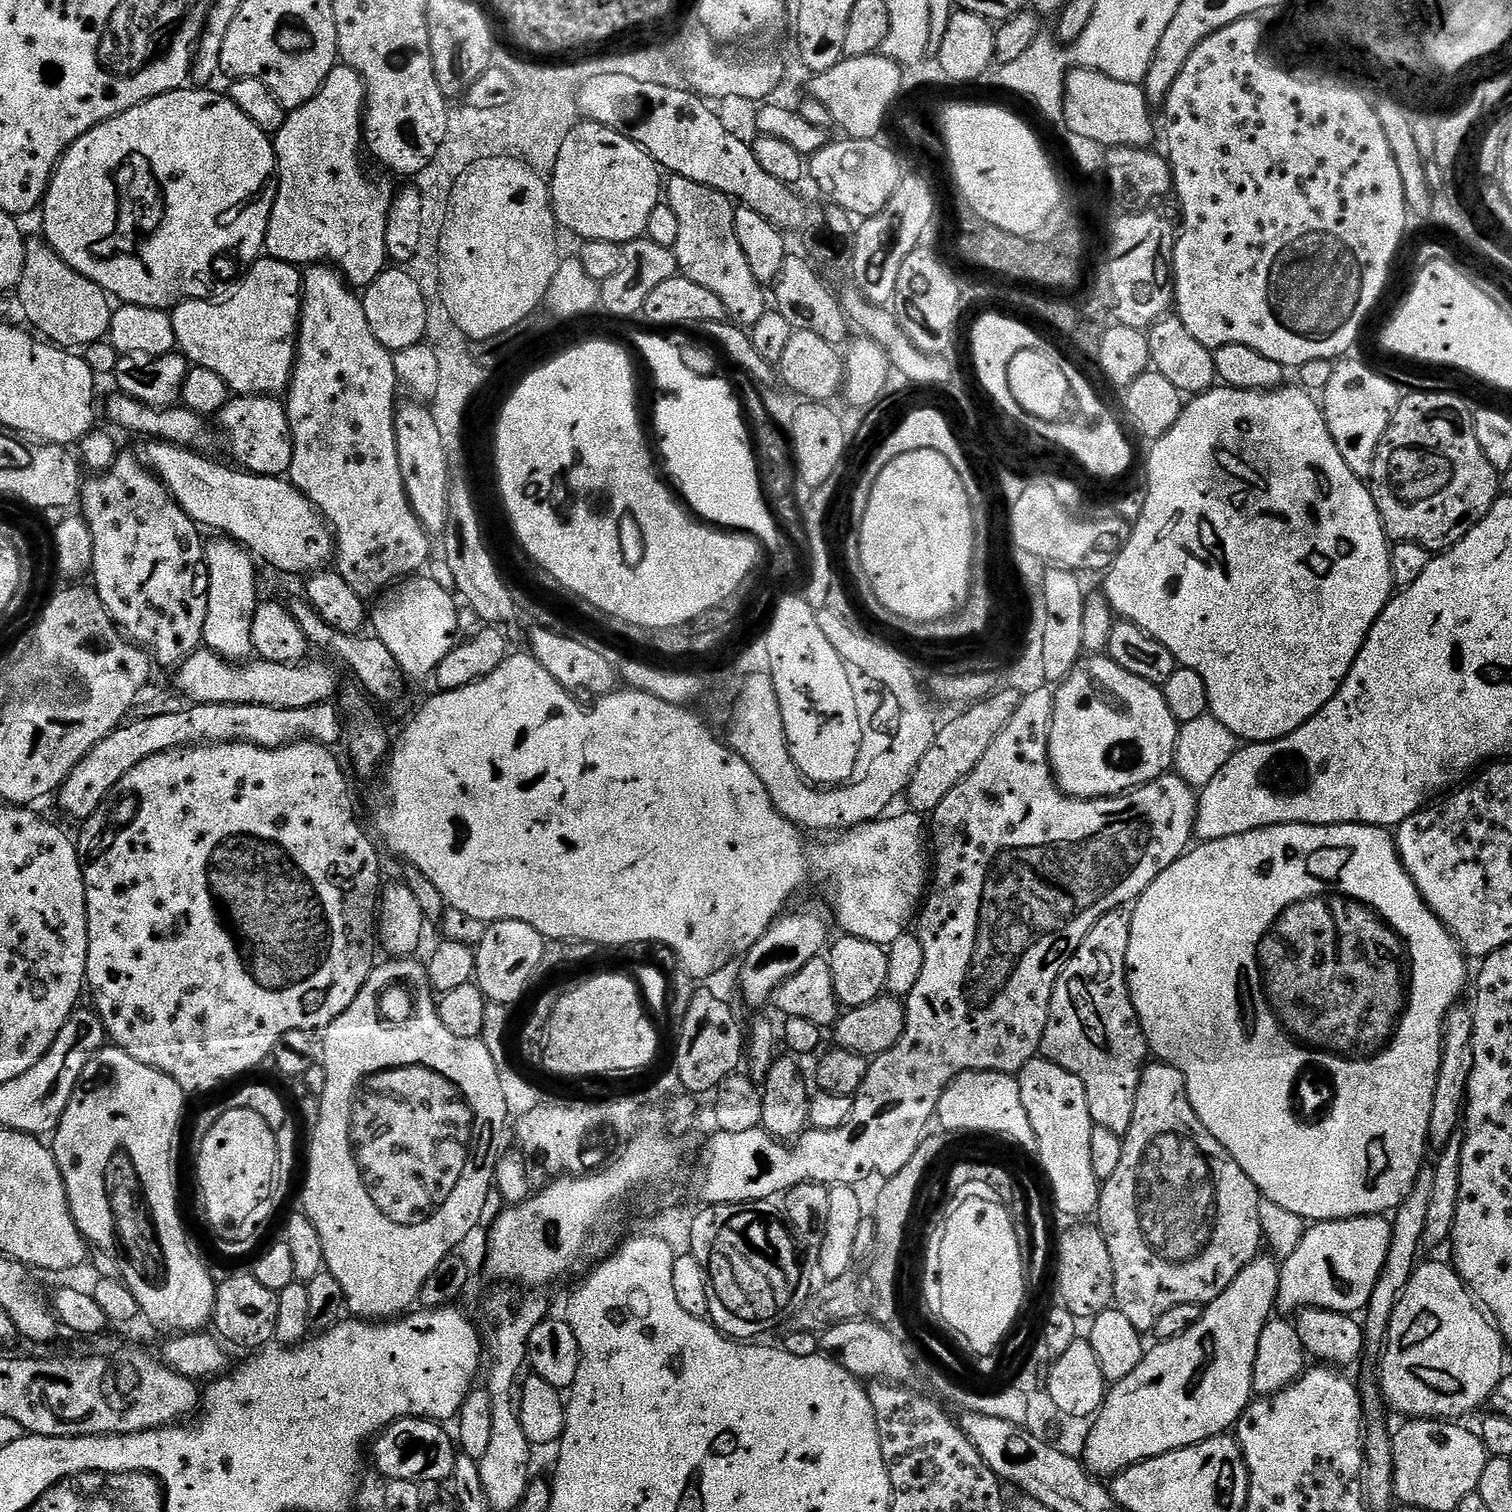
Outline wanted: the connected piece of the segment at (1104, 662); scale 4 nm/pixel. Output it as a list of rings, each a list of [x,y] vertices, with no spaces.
[[[1088,654],[1081,658],[1067,677],[1054,688],[1052,698],[1054,710],[1050,722],[1050,738],[1048,739],[1048,761],[1052,767],[1052,775],[1056,777],[1056,784],[1068,796],[1079,800],[1097,800],[1103,796],[1121,796],[1131,788],[1141,788],[1159,776],[1165,775],[1173,767],[1176,759],[1176,743],[1180,733],[1180,725],[1176,723],[1174,714],[1170,714],[1170,706],[1166,706],[1163,691],[1157,685],[1146,682],[1146,678],[1138,678],[1138,674],[1130,674],[1130,670],[1122,670],[1118,662],[1114,662],[1106,654]]]

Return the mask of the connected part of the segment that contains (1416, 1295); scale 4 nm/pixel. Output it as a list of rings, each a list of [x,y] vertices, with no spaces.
[[[1436,1260],[1429,1264],[1420,1262],[1412,1271],[1410,1282],[1390,1318],[1388,1339],[1379,1357],[1378,1388],[1404,1418],[1435,1418],[1452,1422],[1491,1401],[1493,1392],[1506,1375],[1504,1351],[1506,1345],[1500,1329],[1482,1311],[1455,1267],[1448,1262],[1439,1264]]]

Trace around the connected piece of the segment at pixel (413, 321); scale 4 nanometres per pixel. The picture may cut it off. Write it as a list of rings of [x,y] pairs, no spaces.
[[[388,266],[374,282],[363,289],[362,299],[366,310],[366,322],[374,330],[374,338],[393,354],[407,350],[409,346],[425,343],[428,334],[428,303],[422,286],[413,278],[411,271],[400,266]]]

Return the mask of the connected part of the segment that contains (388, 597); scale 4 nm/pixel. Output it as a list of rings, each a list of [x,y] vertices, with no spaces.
[[[411,576],[386,588],[377,597],[377,604],[370,612],[370,624],[373,624],[375,630],[373,633],[390,650],[407,677],[431,677],[440,662],[456,646],[454,636],[458,628],[458,608],[452,596],[449,589],[440,586],[429,576]]]

